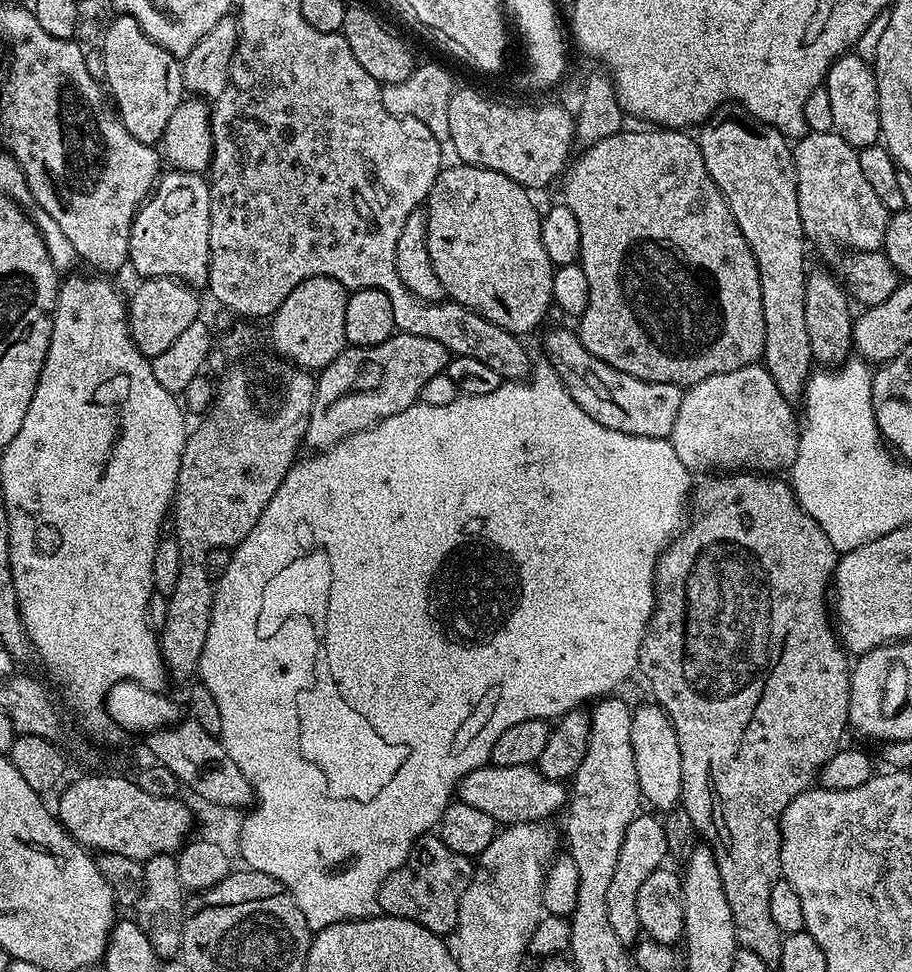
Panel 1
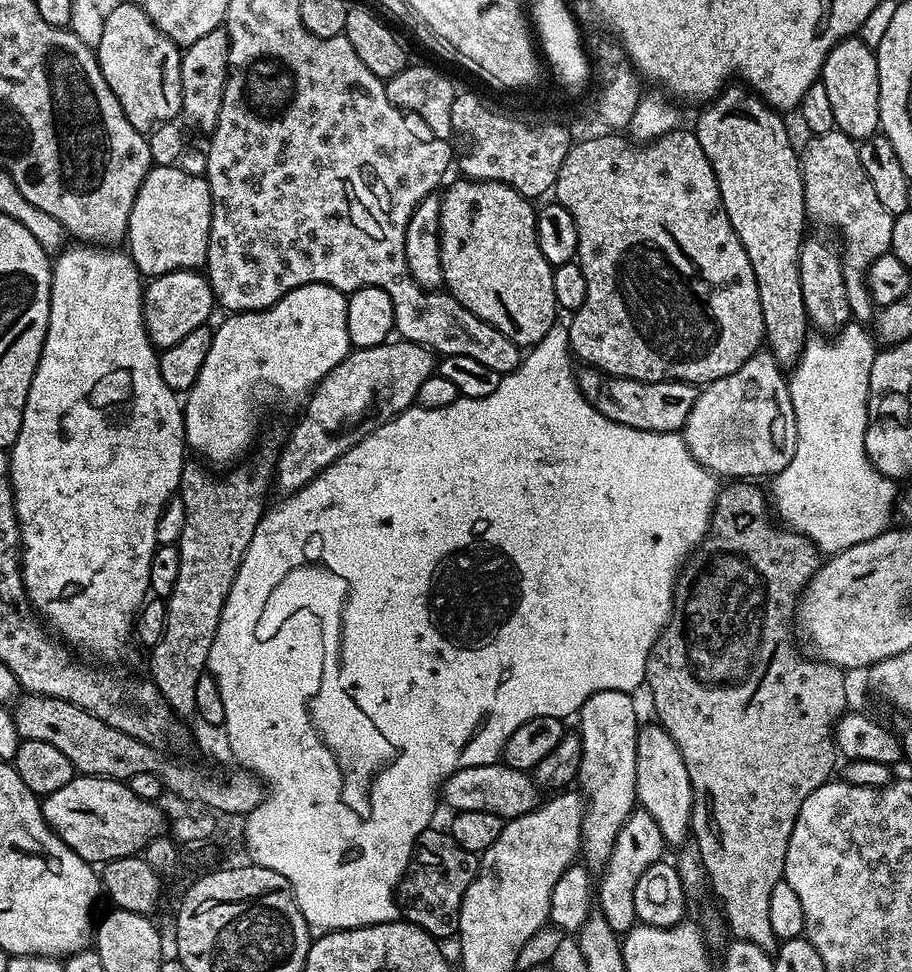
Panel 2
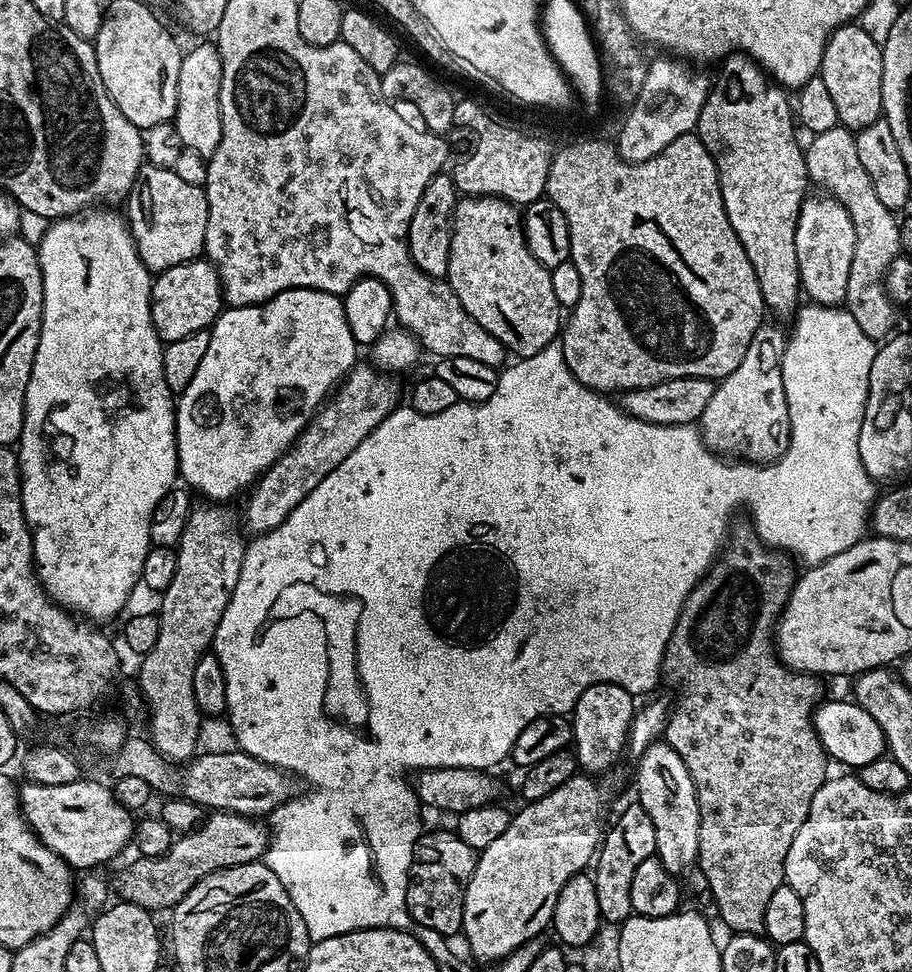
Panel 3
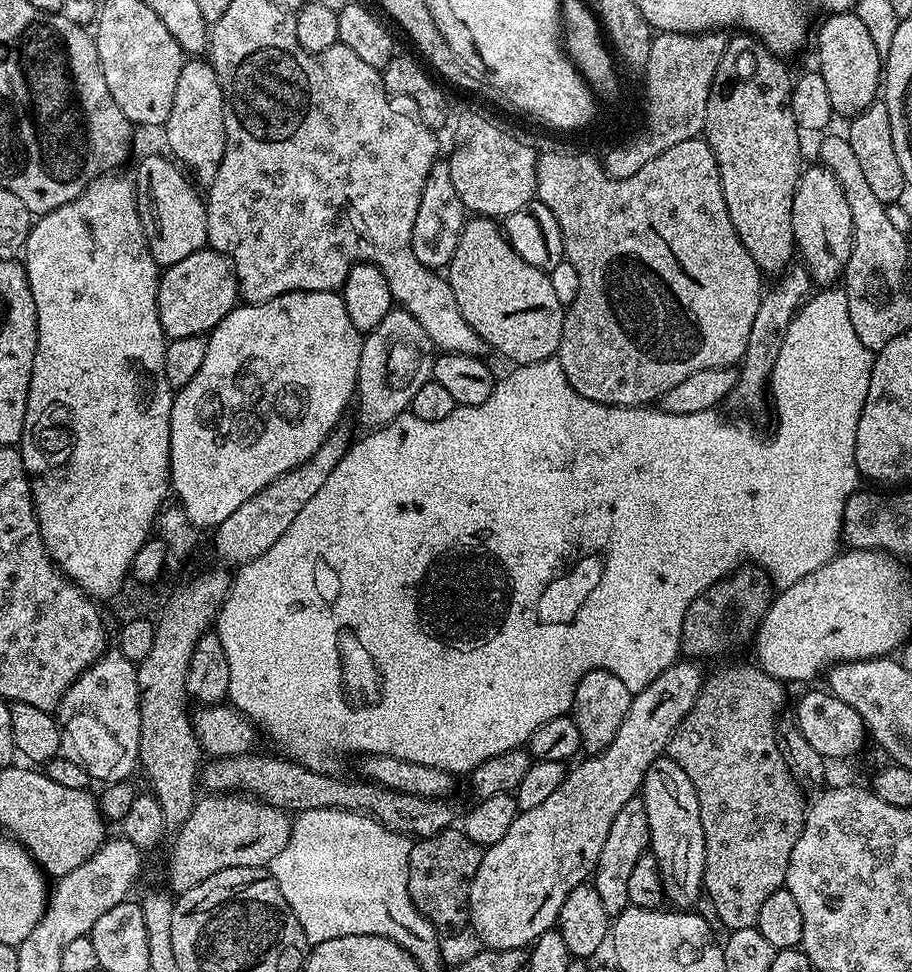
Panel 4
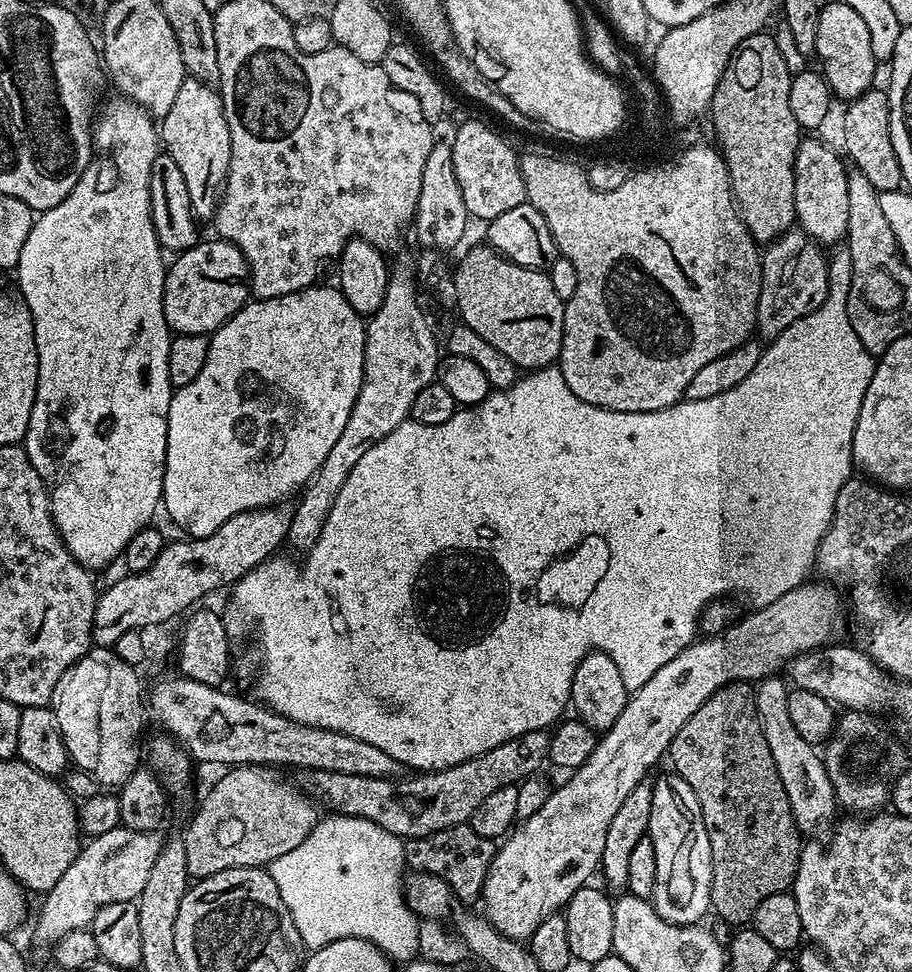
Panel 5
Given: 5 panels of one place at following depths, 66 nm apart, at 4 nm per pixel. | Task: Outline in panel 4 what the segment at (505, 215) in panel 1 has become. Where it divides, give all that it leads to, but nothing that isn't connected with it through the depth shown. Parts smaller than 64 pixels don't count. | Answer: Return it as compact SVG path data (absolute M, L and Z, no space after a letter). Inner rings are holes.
M479 216L469 219L464 225L458 250L454 250L454 258L446 269L446 279L454 290L454 298L462 318L484 339L485 345L496 352L501 352L513 365L529 364L539 360L551 360L559 353L562 338L562 322L566 311L565 305L558 302L554 290L550 286L547 271L538 266L530 266L526 258L522 258L510 246L503 227L495 219Z

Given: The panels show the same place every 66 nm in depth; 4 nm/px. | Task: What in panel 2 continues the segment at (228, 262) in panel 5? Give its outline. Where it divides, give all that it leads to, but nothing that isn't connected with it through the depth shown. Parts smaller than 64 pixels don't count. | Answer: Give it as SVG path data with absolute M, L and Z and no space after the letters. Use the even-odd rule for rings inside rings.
M178 270L151 277L144 290L144 325L150 342L160 350L182 342L190 330L198 330L209 323L212 308L217 307L216 296L208 285L207 275L196 270Z

